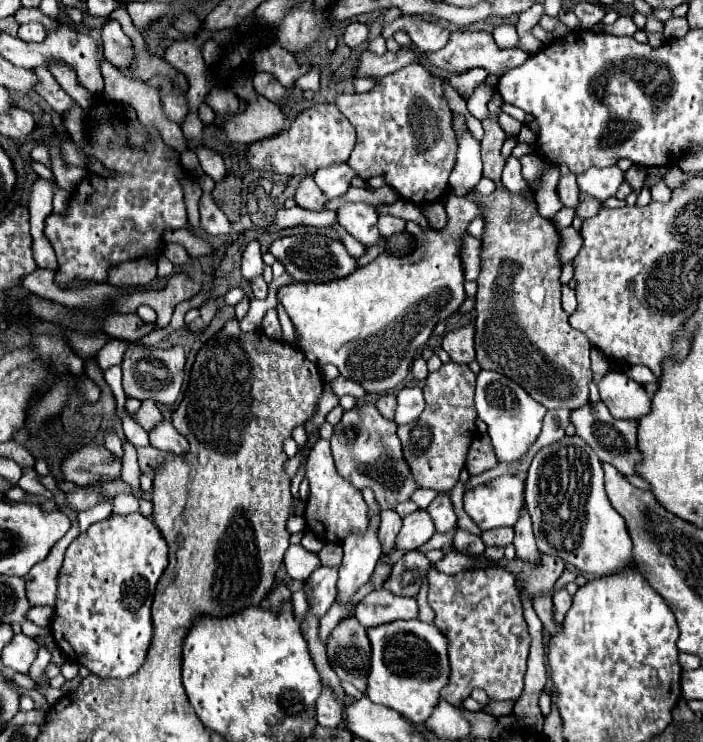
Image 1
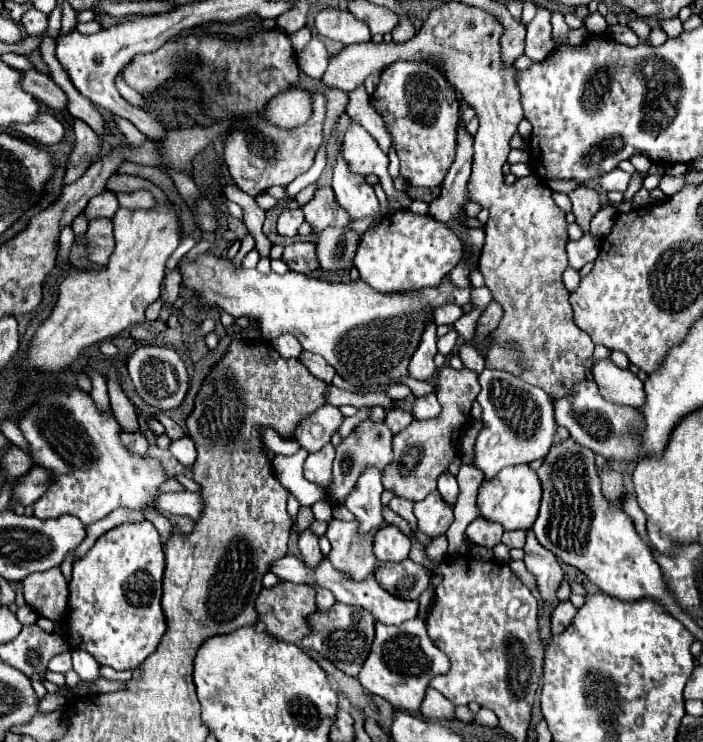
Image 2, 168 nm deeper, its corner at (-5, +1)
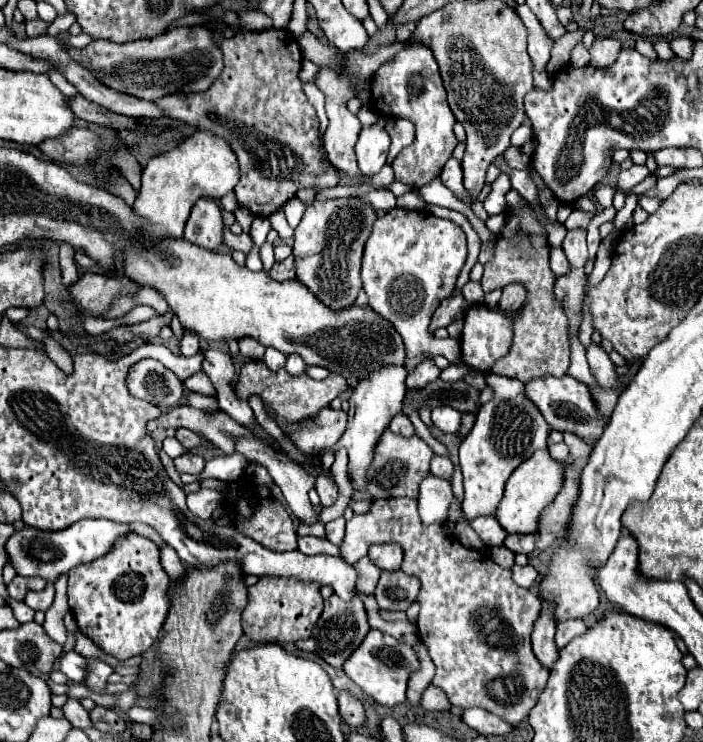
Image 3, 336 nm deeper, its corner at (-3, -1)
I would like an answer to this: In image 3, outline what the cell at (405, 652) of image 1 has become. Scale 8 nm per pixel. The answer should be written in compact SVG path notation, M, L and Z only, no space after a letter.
M371 629L367 633L367 637L359 645L359 649L343 665L343 671L347 673L347 677L353 683L357 683L371 699L375 699L377 703L381 703L385 707L401 705L405 701L409 675L417 669L419 669L419 657L417 657L417 651L413 649L413 645L409 645L401 639L395 639L391 635L385 635L377 629Z

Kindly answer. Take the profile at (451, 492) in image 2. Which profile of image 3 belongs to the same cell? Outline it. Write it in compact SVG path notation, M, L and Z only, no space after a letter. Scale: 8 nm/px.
M435 455L431 459L431 475L433 477L443 477L445 481L451 481L451 477L453 477L453 463L447 457Z

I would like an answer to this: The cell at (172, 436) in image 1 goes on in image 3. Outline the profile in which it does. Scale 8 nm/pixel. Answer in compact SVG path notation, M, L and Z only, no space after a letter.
M187 451L187 453L183 453L183 455L179 455L179 457L175 459L175 467L177 467L179 473L191 473L191 475L197 475L197 473L203 471L205 459L199 457L199 455L191 455L191 453Z

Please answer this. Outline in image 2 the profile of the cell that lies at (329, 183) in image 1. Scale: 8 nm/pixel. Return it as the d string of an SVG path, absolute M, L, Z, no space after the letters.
M351 121L349 131L345 133L345 141L343 141L343 155L345 161L349 163L351 171L357 171L359 175L379 175L379 179L383 181L383 189L387 193L389 199L399 201L405 209L409 207L409 197L405 191L397 191L393 187L393 179L387 173L387 165L389 159L383 153L383 149L379 147L379 143L355 121Z

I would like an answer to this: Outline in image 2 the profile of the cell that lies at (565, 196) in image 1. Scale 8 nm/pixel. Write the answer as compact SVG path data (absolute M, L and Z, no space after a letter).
M579 185L571 195L569 195L571 203L573 203L573 213L577 217L577 225L583 229L583 233L589 233L589 221L595 217L595 213L601 207L601 199L599 193L593 187L585 187Z

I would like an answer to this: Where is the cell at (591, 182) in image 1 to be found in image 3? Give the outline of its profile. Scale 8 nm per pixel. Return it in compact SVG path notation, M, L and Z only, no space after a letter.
M633 165L631 169L619 173L619 177L617 177L617 189L621 189L621 191L631 191L631 189L633 189L637 183L641 183L647 175L649 175L649 171L647 171L645 165L643 165L643 167Z

